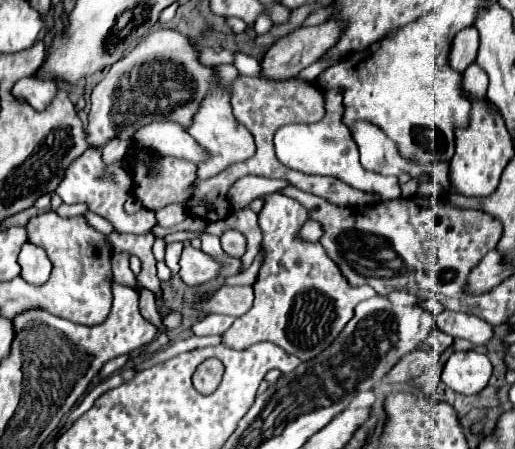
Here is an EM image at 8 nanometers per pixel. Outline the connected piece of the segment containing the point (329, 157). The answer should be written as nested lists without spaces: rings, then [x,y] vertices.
[[[326,90],[324,92],[324,118],[316,124],[288,124],[282,126],[274,136],[276,158],[292,170],[310,172],[310,174],[326,174],[338,178],[340,182],[362,190],[362,192],[376,192],[382,200],[392,200],[400,196],[400,184],[396,176],[382,176],[376,172],[368,172],[360,166],[358,148],[352,140],[350,130],[342,122],[344,106],[342,106],[342,90]]]

